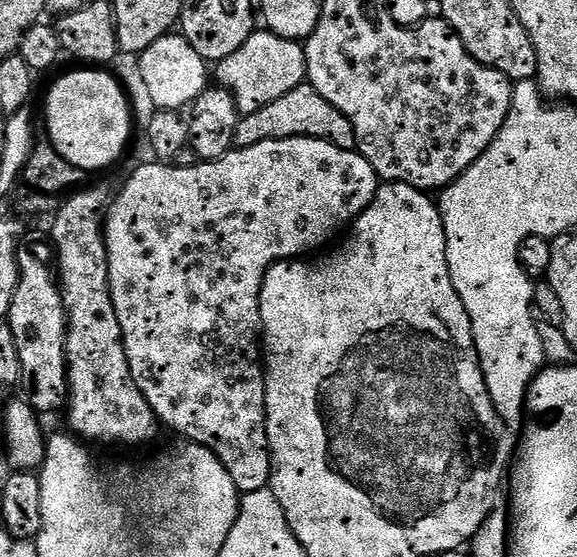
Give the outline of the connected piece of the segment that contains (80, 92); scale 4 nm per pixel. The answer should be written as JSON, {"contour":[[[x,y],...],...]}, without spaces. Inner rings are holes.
{"contour":[[[77,67],[74,73],[65,73],[53,86],[49,89],[49,94],[45,97],[45,125],[49,128],[47,133],[48,141],[59,151],[59,155],[63,155],[63,159],[67,159],[67,163],[71,163],[75,167],[86,171],[92,171],[92,169],[105,169],[108,165],[113,165],[121,156],[125,153],[125,148],[129,145],[129,132],[133,129],[133,117],[129,114],[129,101],[125,98],[125,93],[121,90],[121,85],[112,77],[111,74],[105,73],[109,71],[102,71],[97,67]]]}

